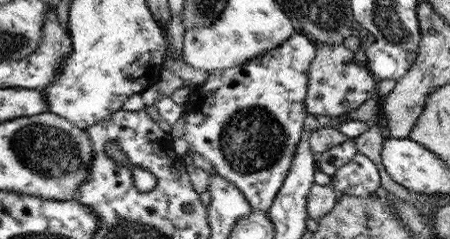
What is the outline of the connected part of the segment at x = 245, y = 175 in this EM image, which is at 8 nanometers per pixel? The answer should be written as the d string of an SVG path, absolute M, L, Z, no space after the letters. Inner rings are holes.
M296 30L285 43L264 53L262 57L250 59L247 63L217 69L207 73L204 84L193 88L188 102L183 107L187 116L182 136L189 143L189 149L203 156L221 177L235 184L244 192L252 209L267 212L280 193L284 179L292 167L295 145L301 139L303 121L307 117L306 93L308 74L315 58L315 45L304 33Z

